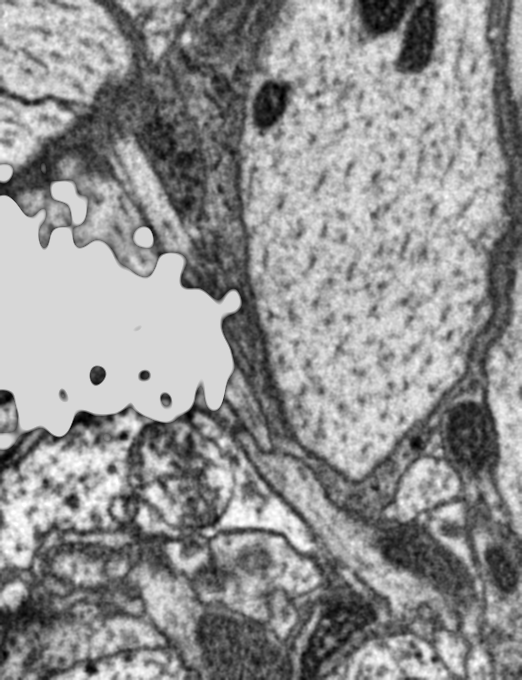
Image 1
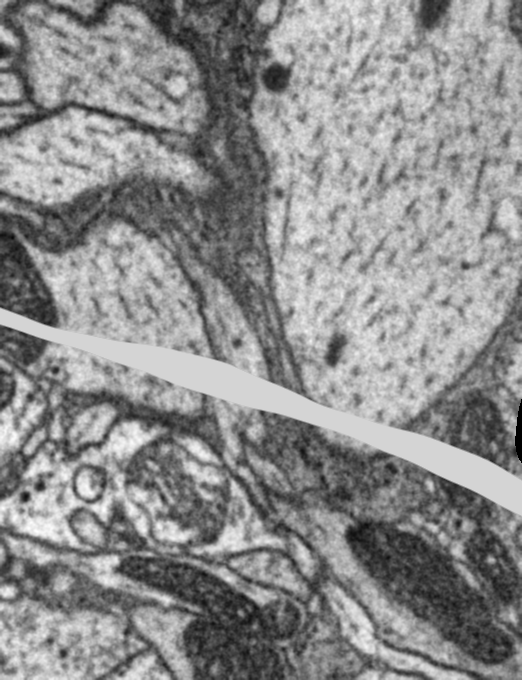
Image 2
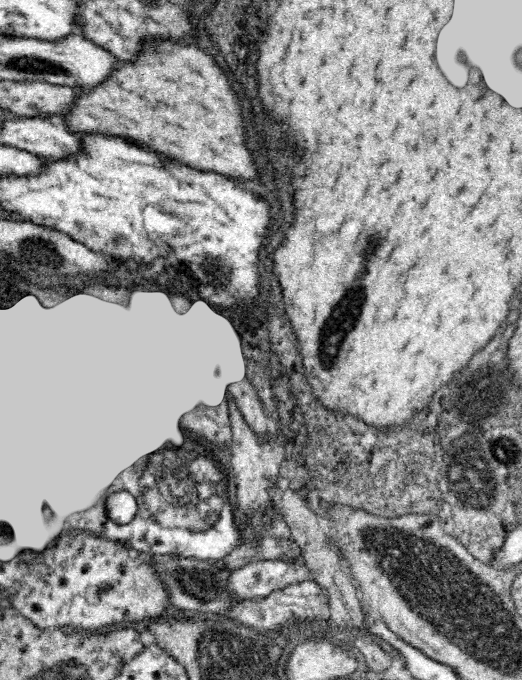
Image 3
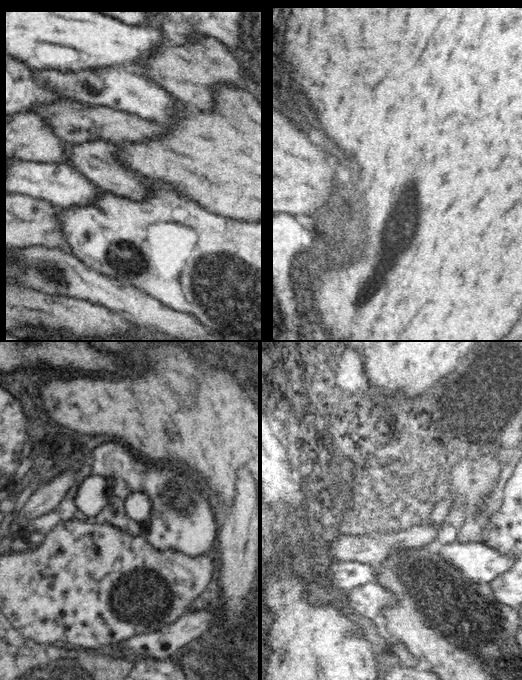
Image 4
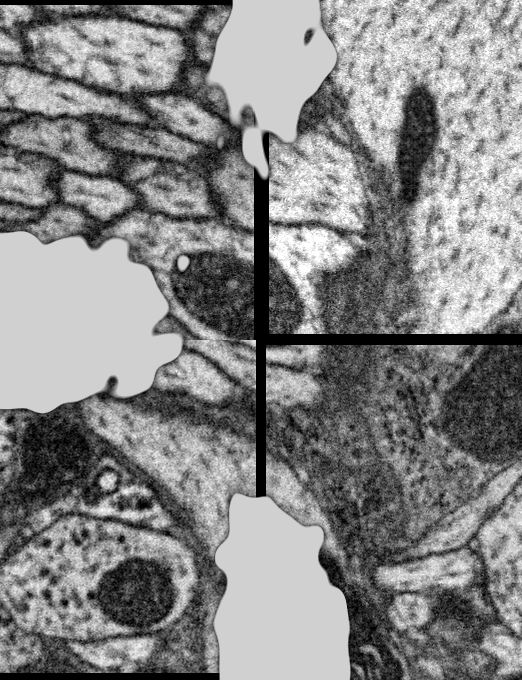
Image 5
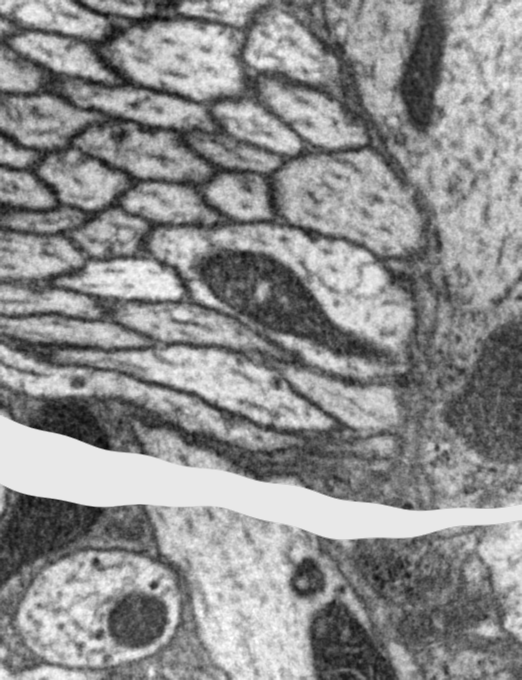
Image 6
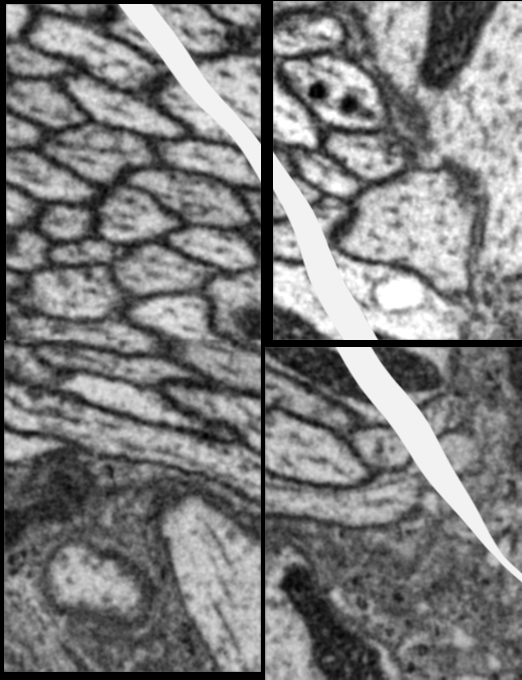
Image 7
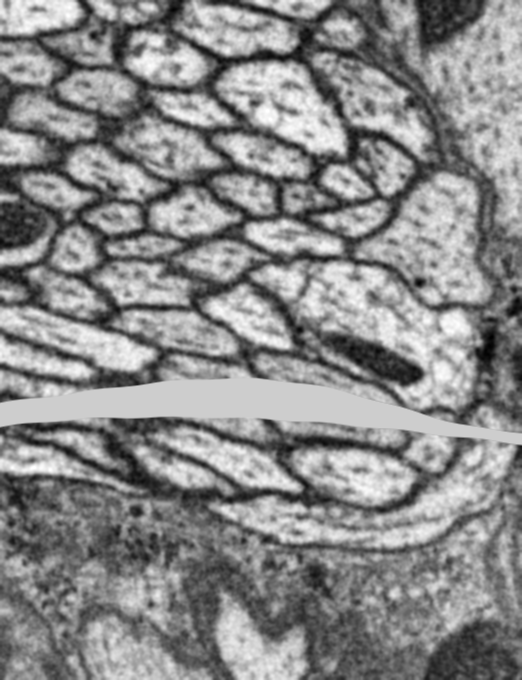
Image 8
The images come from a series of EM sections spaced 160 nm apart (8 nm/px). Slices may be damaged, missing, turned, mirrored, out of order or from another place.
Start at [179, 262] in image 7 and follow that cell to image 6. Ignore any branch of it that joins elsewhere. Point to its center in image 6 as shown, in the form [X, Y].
[111, 235]

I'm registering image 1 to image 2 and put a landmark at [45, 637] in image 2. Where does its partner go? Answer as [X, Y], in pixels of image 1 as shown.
[48, 630]

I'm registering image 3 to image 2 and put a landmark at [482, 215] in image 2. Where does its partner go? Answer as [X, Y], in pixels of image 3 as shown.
[478, 224]

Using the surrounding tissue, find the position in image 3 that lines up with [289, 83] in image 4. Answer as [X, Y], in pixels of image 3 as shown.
[277, 75]

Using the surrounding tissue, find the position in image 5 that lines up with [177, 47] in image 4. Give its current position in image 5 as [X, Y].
[163, 41]

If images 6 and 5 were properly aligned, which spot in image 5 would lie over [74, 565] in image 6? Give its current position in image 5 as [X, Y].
[72, 535]

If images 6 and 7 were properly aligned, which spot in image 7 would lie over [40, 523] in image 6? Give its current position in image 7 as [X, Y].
[34, 494]

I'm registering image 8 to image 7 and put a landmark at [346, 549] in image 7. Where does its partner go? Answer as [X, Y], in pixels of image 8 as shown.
[354, 552]

